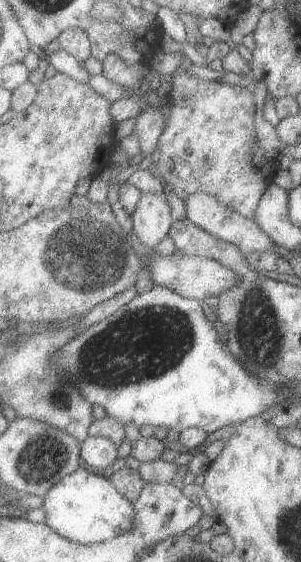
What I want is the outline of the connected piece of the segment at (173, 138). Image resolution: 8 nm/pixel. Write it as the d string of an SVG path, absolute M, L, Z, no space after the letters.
M184 55L182 66L174 75L174 85L169 94L172 113L167 117L166 131L160 140L161 157L157 165L162 178L165 179L174 194L184 201L194 194L206 192L218 198L232 211L251 220L259 219L259 209L265 195L275 181L277 173L283 169L283 159L273 160L267 149L259 141L257 133L257 103L251 88L231 86L219 80L205 80L192 73L194 63Z

